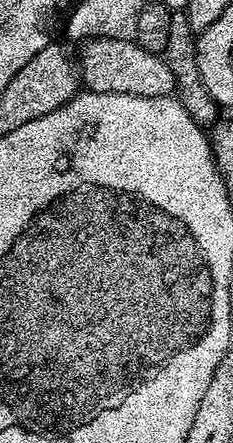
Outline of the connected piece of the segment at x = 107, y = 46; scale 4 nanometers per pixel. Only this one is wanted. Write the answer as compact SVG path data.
M90 38L79 50L79 78L86 91L95 94L170 97L177 85L171 68L160 53L152 54L132 38Z

